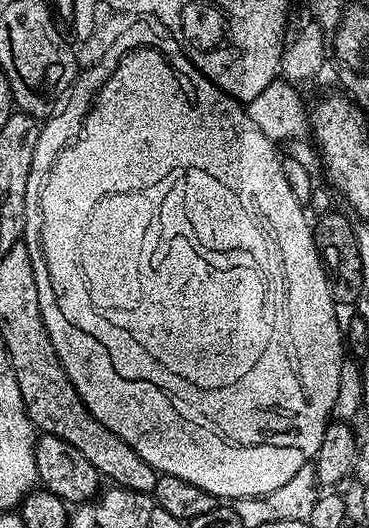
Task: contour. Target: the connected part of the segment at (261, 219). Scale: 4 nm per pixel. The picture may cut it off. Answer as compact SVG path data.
M133 21L130 23L133 24L112 41L107 52L84 75L82 72L76 78L70 91L62 100L61 106L40 126L37 145L33 149L33 161L29 169L29 181L25 189L25 213L23 214L21 241L27 246L29 261L33 263L33 277L37 283L45 281L43 265L49 265L49 263L99 267L101 271L95 271L93 275L103 277L103 279L93 281L93 295L97 295L97 293L105 293L105 295L97 295L97 297L93 297L93 301L103 301L105 305L115 305L115 307L105 307L105 313L111 315L109 321L115 319L115 323L117 323L115 327L125 327L123 331L119 331L119 343L71 343L71 347L58 348L57 345L53 345L69 381L73 381L73 389L77 389L77 393L83 404L89 409L89 413L93 413L93 417L97 417L97 421L101 421L101 425L105 425L105 429L117 433L117 437L121 437L121 441L125 441L125 445L129 445L138 455L145 457L145 461L149 461L149 465L153 465L155 472L181 477L181 481L189 481L189 485L197 485L201 489L205 489L219 501L234 501L241 498L258 499L260 496L280 489L281 485L285 485L287 481L296 476L302 466L310 464L314 460L317 449L321 449L321 437L325 437L325 429L332 418L334 401L339 389L339 374L342 373L345 360L343 360L343 335L339 332L339 319L335 316L337 304L335 298L331 296L331 280L327 277L327 270L323 268L319 251L315 247L315 236L309 219L307 223L308 212L305 210L304 204L297 201L297 196L294 195L289 181L285 181L283 159L275 152L276 144L269 137L265 137L265 133L261 133L261 129L257 129L257 125L253 125L253 121L249 121L249 113L244 104L229 97L220 87L213 85L213 81L206 79L192 65L187 54L183 50L176 49L168 38L160 34L150 22Z

